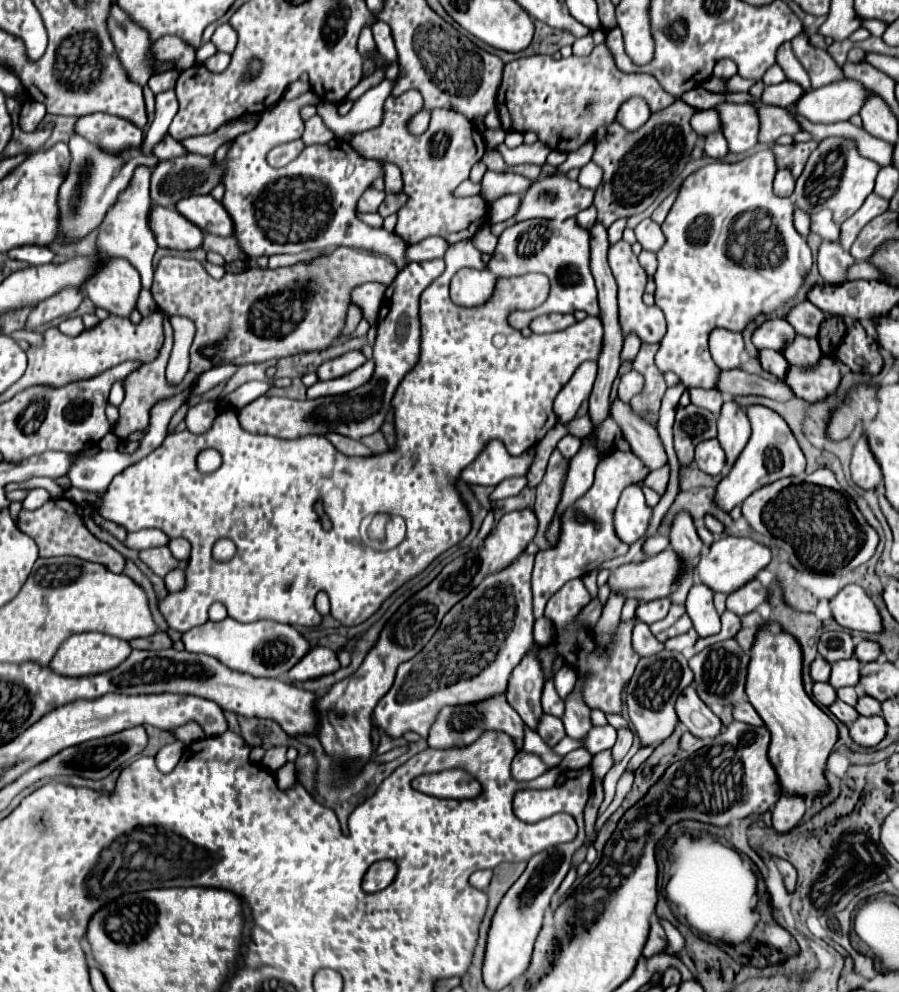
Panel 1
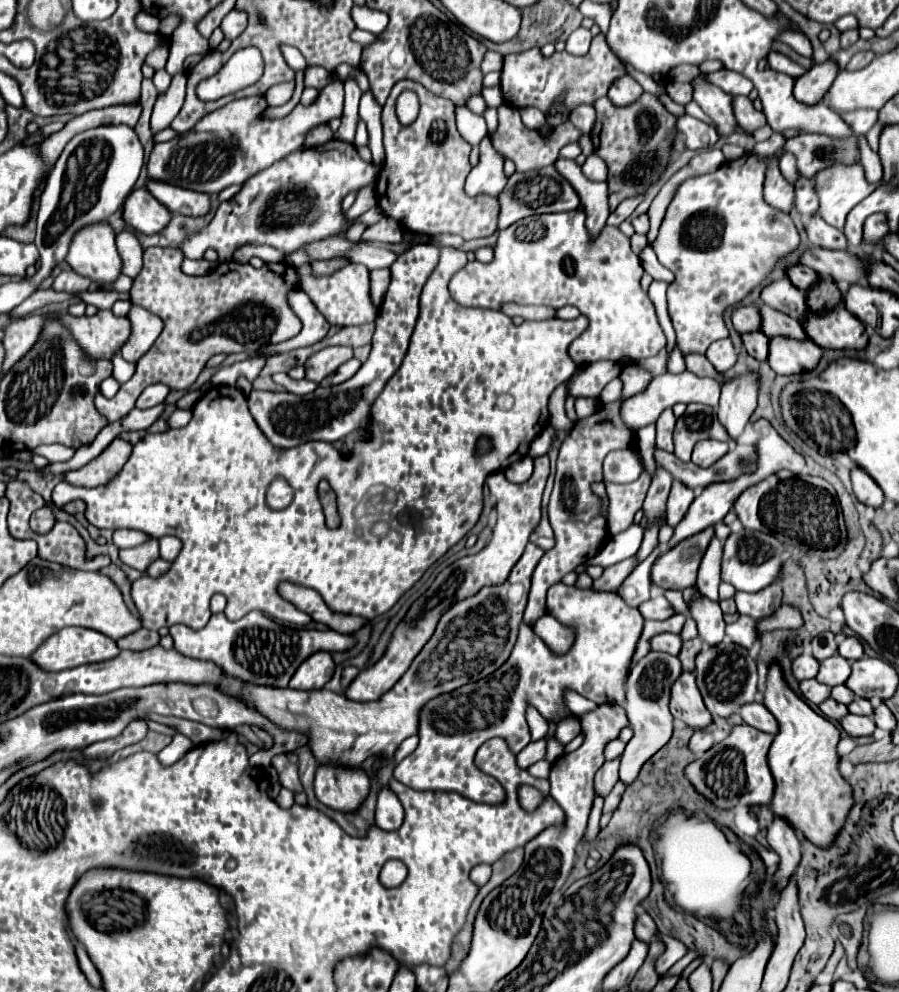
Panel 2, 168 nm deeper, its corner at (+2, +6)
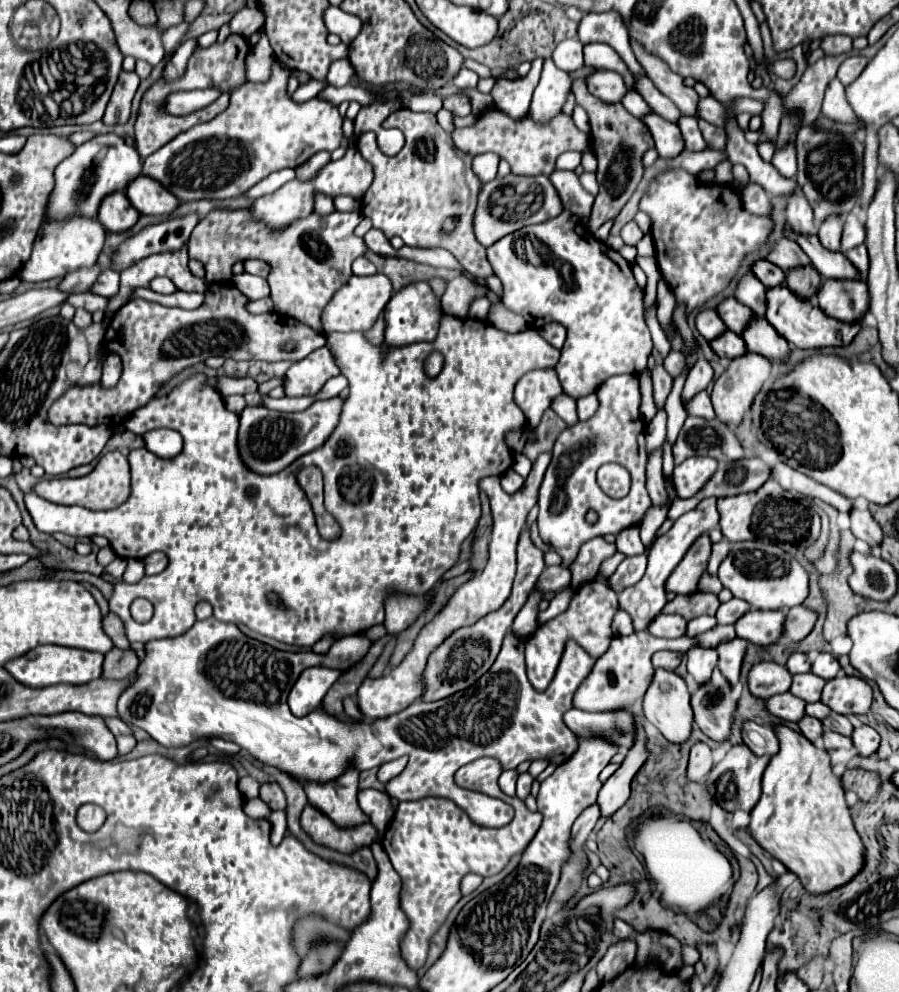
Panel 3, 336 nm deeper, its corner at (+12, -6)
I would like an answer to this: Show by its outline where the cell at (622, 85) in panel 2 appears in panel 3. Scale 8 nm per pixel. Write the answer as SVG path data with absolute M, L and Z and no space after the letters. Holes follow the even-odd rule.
M596 70L594 76L590 76L590 80L586 80L586 84L588 84L588 90L606 104L622 102L622 98L628 92L622 76L612 70Z

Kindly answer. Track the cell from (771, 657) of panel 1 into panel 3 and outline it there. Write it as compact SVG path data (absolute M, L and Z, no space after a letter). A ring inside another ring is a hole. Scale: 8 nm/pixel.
M784 724L776 726L776 736L780 740L780 750L774 758L770 758L764 770L762 796L750 812L752 820L748 828L764 850L768 850L802 880L808 892L828 892L838 884L846 884L846 880L850 880L850 876L862 868L862 840L852 826L850 808L846 806L840 778L834 776L830 768L828 752L816 748L806 736Z

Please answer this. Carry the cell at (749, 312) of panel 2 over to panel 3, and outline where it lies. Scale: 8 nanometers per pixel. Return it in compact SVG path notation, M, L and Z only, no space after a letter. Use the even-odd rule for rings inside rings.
M702 310L702 312L696 316L696 328L700 330L700 334L702 334L706 340L714 340L714 338L722 336L722 334L728 330L716 310Z

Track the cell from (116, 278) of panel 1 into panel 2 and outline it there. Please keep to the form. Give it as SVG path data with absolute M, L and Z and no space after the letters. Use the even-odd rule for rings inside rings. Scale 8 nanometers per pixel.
M92 224L92 228L80 228L72 238L66 262L82 276L88 276L98 286L104 286L120 276L120 256L116 250L116 232L104 224Z

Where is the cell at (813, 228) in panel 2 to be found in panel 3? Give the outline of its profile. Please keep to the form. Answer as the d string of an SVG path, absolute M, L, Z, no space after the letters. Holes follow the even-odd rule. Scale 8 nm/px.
M794 192L790 196L788 208L786 208L786 218L788 218L788 226L792 228L792 232L804 234L804 236L816 234L812 208L810 208L810 204L806 204L806 198L800 192Z

